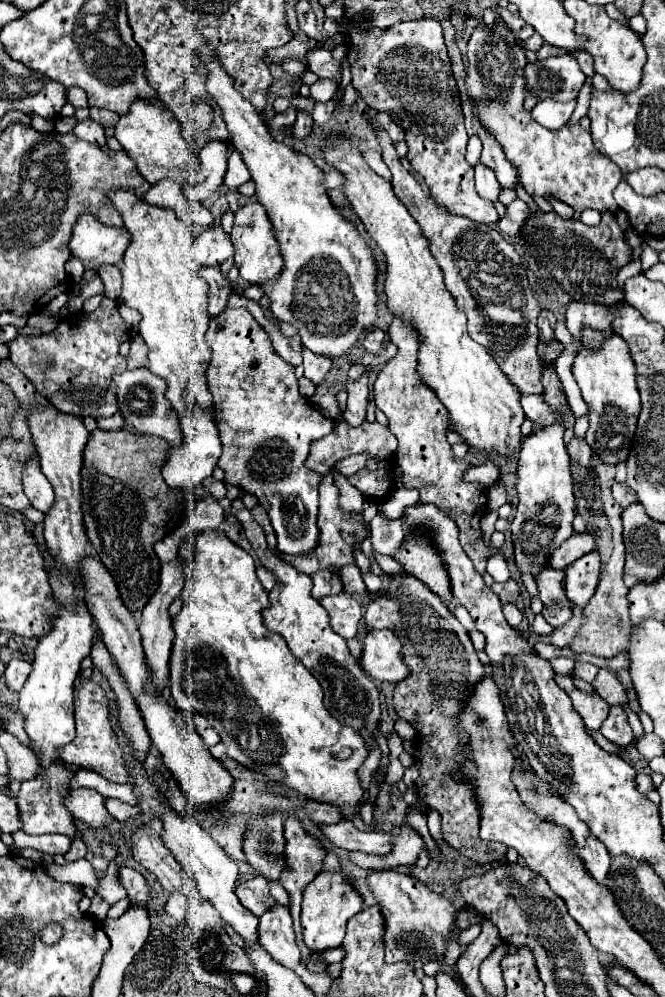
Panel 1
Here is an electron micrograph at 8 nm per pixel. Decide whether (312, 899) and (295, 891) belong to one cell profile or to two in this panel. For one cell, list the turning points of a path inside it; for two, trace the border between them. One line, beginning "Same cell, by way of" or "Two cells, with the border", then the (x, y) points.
Two cells, with the border (312, 953), (303, 940), (303, 929), (300, 919), (301, 904), (305, 888), (322, 870)

